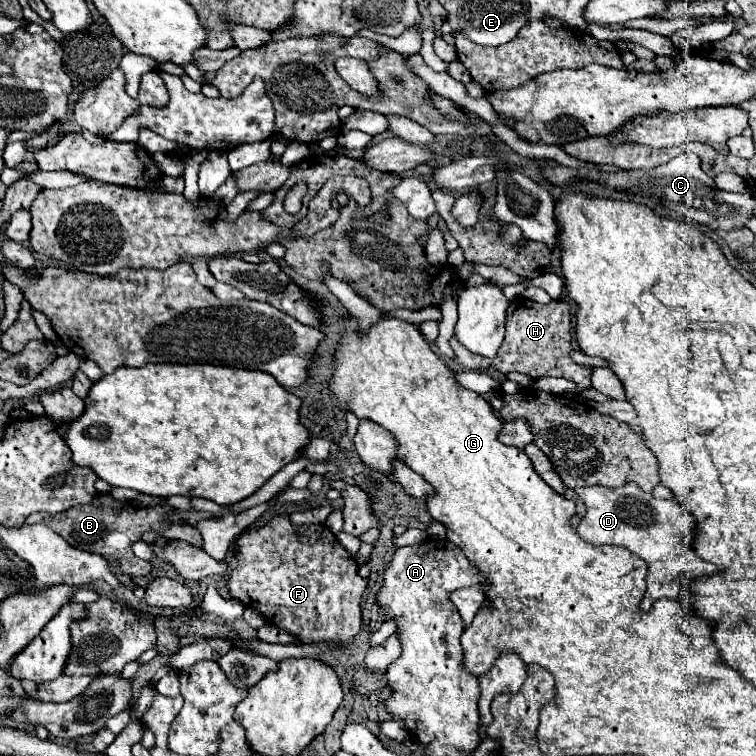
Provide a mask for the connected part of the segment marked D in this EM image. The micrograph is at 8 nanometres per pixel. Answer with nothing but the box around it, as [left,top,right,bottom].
[574,483,722,611]

